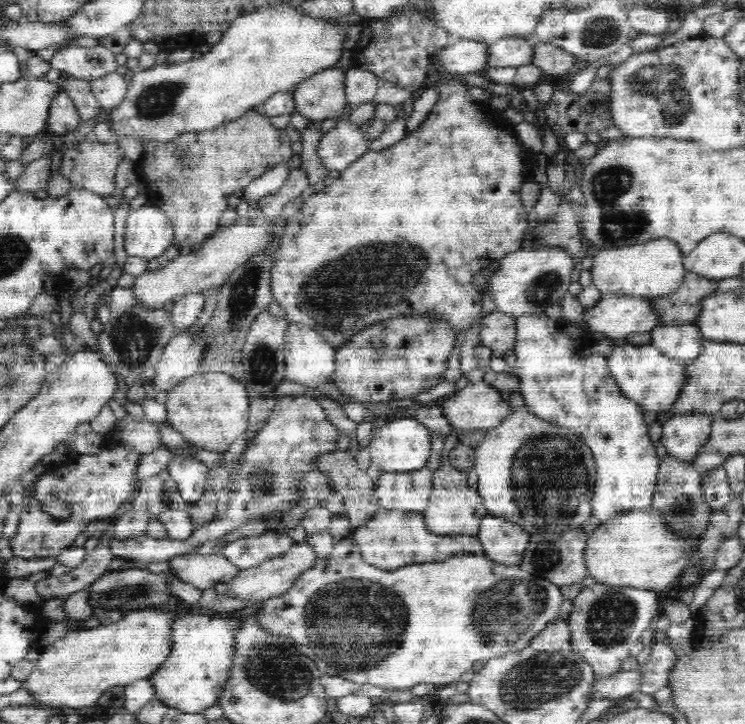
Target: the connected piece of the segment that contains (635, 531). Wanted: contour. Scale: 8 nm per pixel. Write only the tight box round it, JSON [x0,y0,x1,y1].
[586,504,704,591]

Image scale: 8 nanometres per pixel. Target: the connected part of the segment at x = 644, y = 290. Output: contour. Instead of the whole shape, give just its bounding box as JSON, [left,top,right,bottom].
[591,238,687,297]

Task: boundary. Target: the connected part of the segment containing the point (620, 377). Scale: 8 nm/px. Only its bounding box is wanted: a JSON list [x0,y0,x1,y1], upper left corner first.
[608,343,690,412]

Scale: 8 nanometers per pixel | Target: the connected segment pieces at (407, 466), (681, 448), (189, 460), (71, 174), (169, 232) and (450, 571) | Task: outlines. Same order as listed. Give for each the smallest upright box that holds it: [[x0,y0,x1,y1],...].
[[369,418,431,472],[660,410,716,461],[167,455,208,504],[60,136,124,196],[125,205,174,264],[257,538,563,694]]

